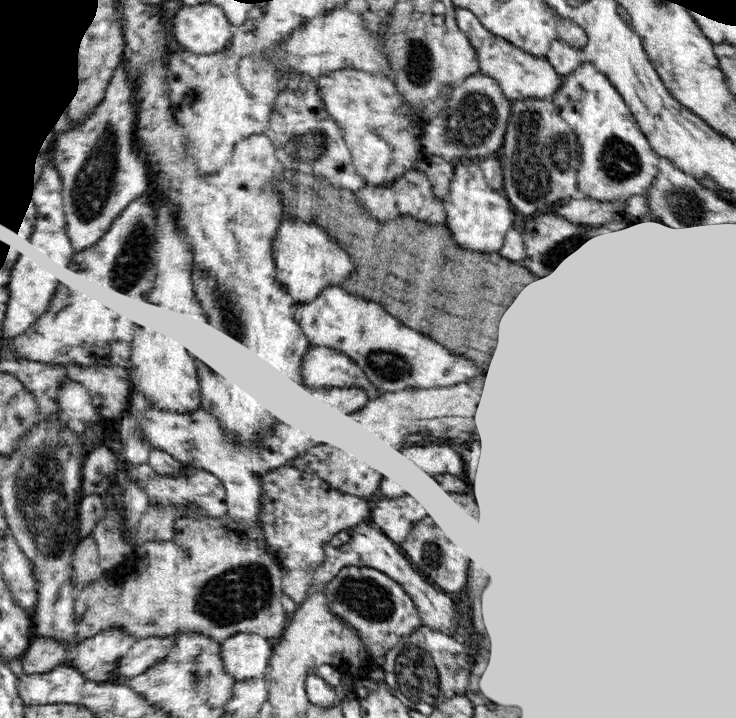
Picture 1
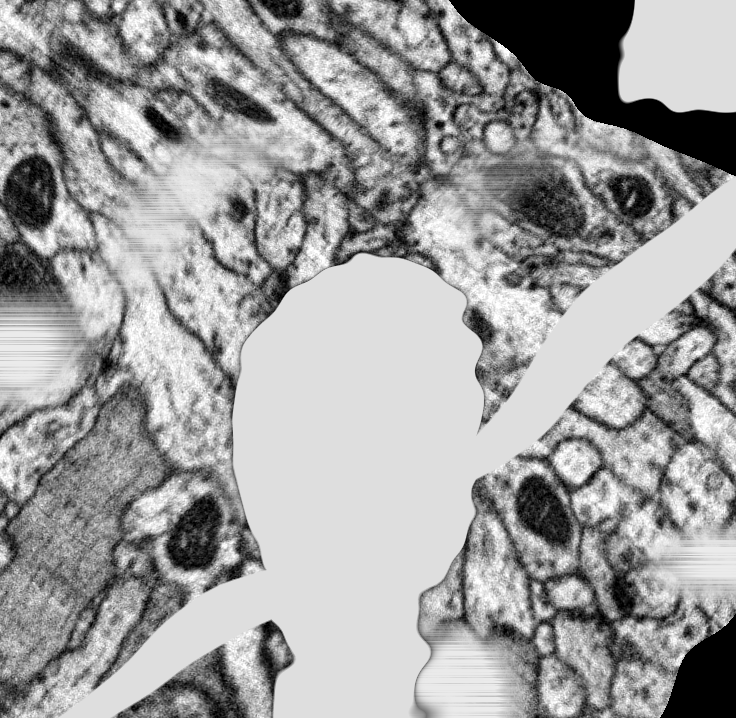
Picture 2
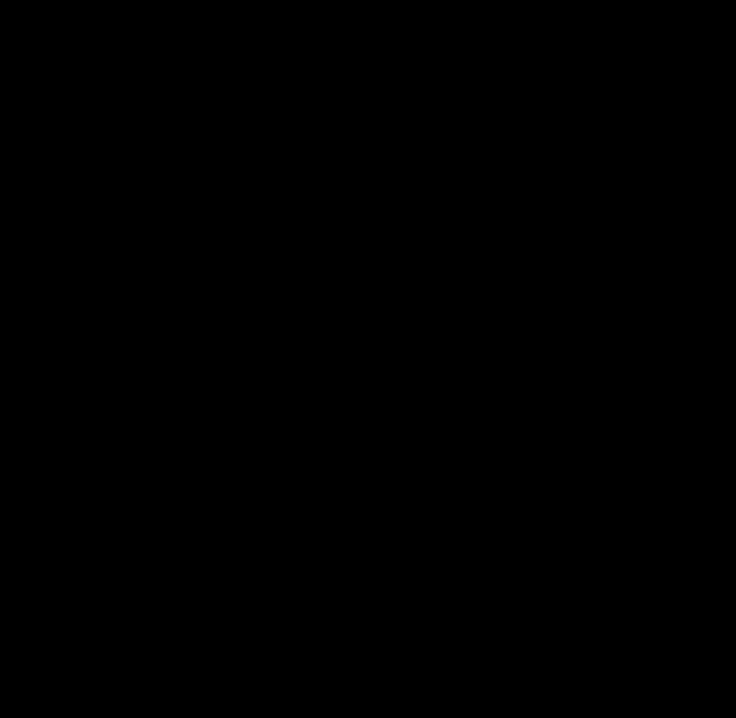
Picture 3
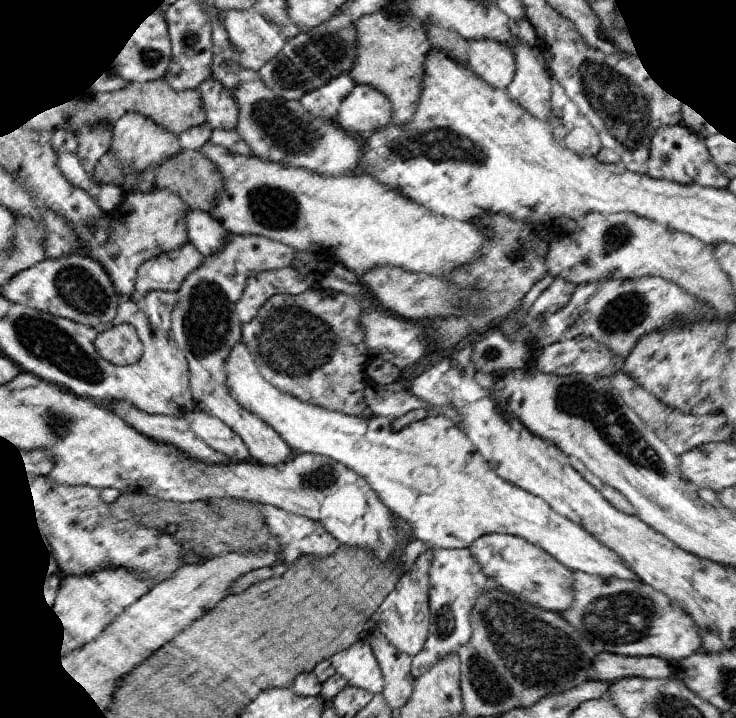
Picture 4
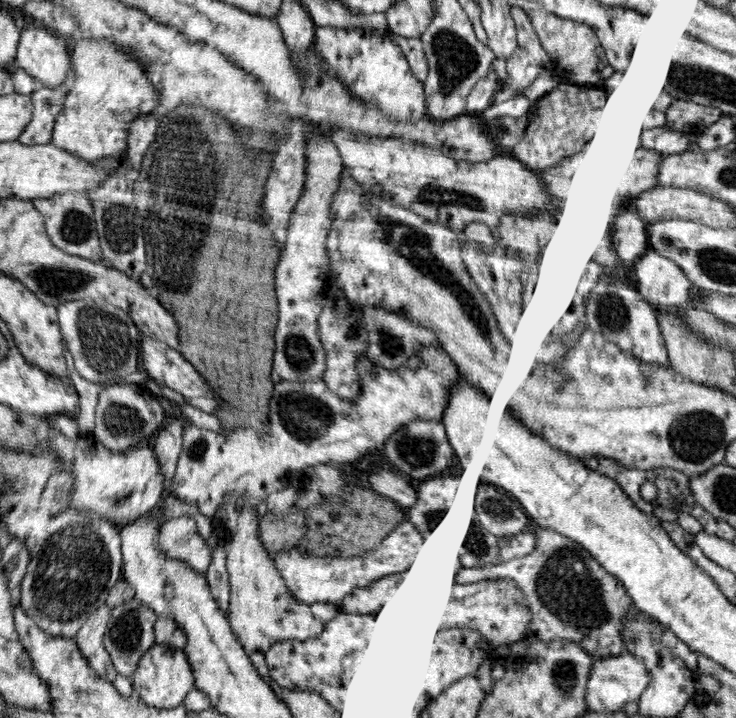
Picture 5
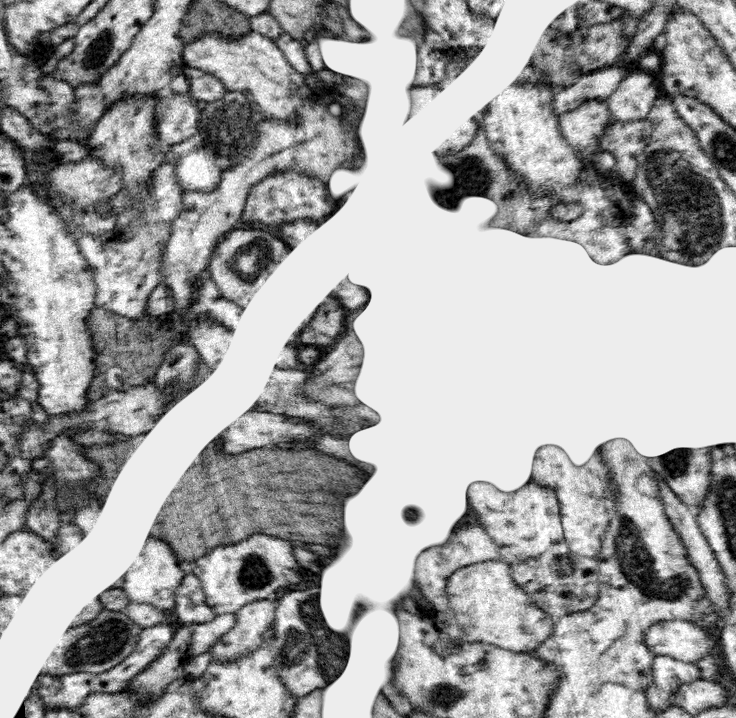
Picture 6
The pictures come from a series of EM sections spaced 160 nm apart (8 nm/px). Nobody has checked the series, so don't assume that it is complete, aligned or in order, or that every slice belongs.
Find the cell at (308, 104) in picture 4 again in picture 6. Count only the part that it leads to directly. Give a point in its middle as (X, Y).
(426, 68)

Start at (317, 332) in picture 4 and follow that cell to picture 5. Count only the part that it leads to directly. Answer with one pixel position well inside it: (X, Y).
(499, 516)

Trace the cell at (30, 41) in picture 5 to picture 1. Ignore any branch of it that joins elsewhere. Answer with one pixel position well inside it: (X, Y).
(203, 27)

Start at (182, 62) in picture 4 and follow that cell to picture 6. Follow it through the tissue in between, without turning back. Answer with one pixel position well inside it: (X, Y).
(446, 13)

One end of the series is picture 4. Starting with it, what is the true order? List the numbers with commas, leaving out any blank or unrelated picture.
4, 2, 6, 1, 5

